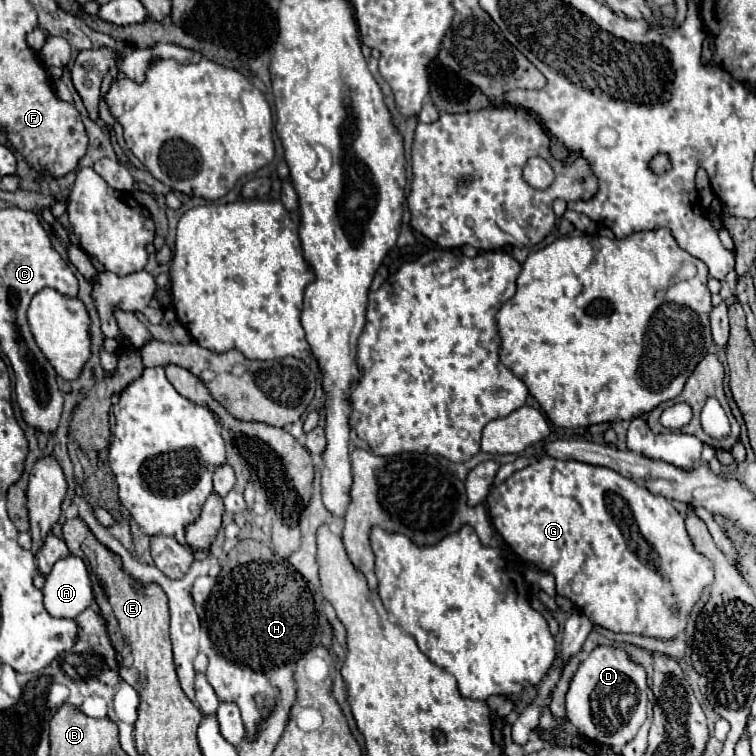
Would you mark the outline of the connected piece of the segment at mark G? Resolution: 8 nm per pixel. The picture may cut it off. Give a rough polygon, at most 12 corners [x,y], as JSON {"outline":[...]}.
{"outline":[[608,467],[510,475],[490,517],[594,625],[662,639],[712,583]]}

